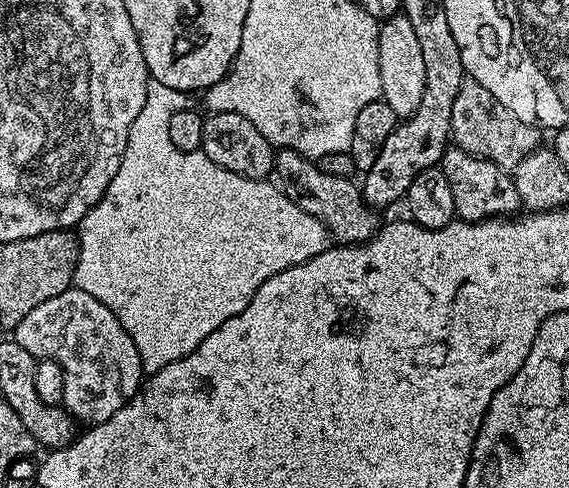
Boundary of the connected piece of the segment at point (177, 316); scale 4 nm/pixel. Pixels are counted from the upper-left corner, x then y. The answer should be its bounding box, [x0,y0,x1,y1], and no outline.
[73,80,331,372]

